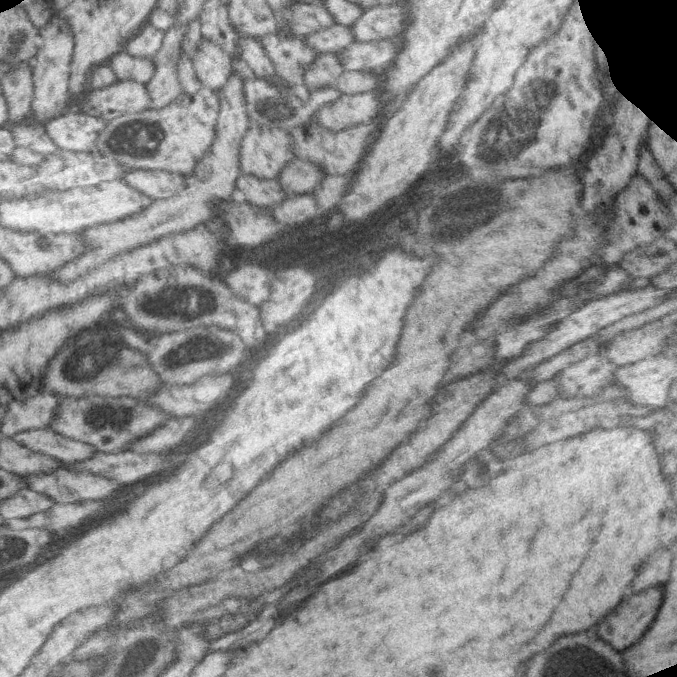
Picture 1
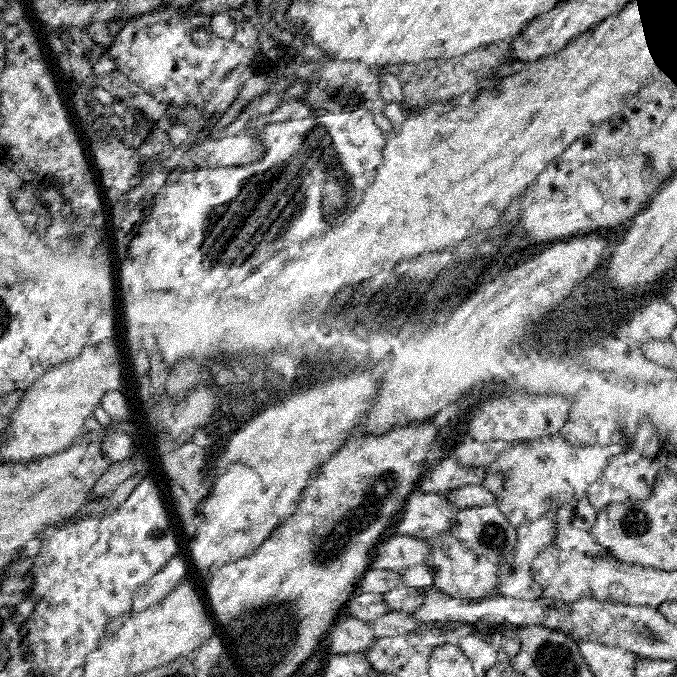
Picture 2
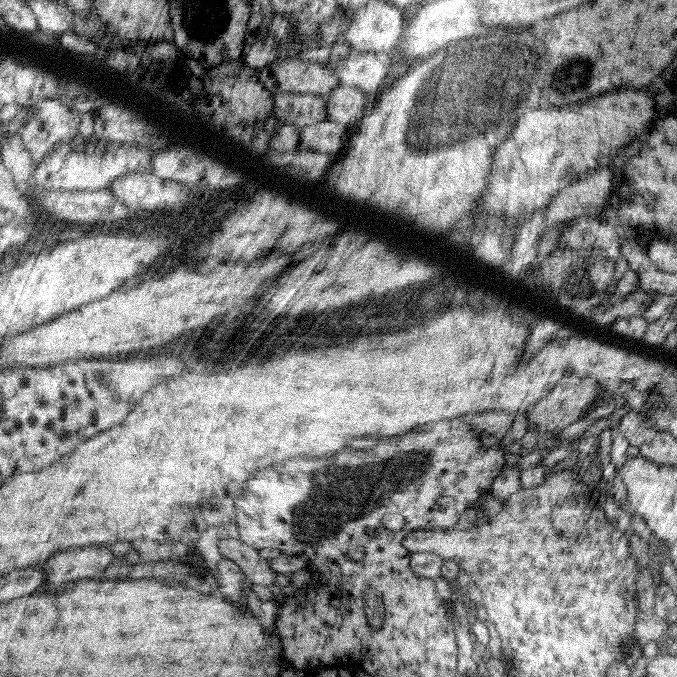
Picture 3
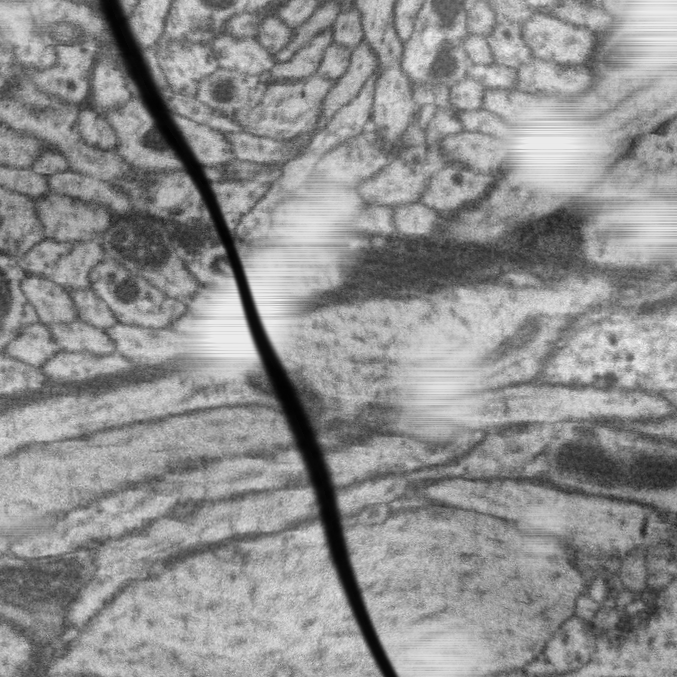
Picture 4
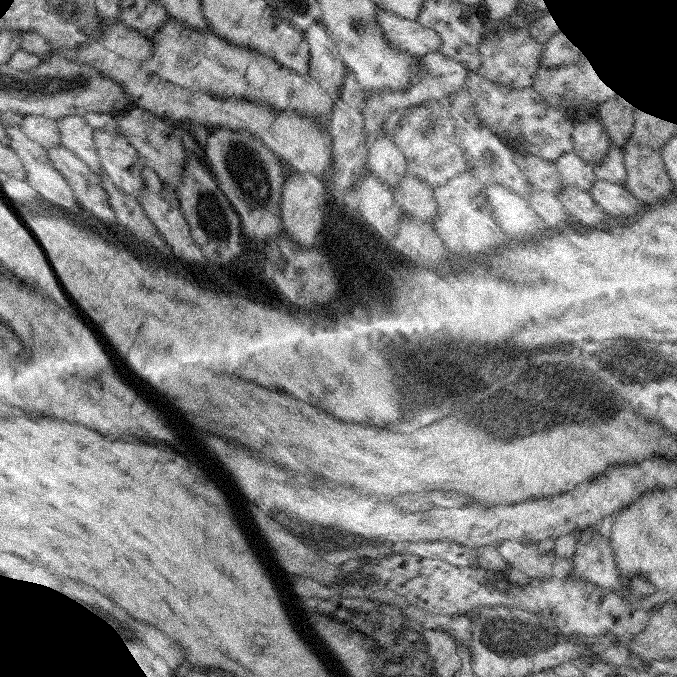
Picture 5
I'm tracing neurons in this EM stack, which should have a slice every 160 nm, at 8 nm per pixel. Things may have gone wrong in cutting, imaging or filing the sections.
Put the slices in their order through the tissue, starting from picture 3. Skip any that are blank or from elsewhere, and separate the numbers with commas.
3, 2, 5, 1, 4

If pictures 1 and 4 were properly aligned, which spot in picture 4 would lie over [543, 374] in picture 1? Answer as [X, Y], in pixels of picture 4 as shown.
[488, 469]

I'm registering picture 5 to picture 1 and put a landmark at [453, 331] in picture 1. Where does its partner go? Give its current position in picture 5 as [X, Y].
[434, 484]

